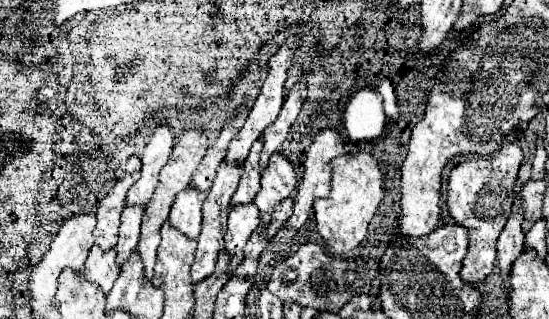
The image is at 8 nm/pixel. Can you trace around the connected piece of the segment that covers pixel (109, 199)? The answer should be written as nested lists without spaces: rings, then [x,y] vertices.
[[[132,156],[128,160],[128,164],[126,164],[124,176],[112,186],[112,190],[104,196],[104,200],[100,202],[100,206],[96,210],[98,224],[94,228],[94,238],[96,238],[96,244],[102,250],[110,250],[116,244],[118,226],[120,226],[120,212],[122,212],[122,206],[124,206],[124,198],[126,198],[128,188],[136,182],[138,170],[140,170],[140,158]]]

